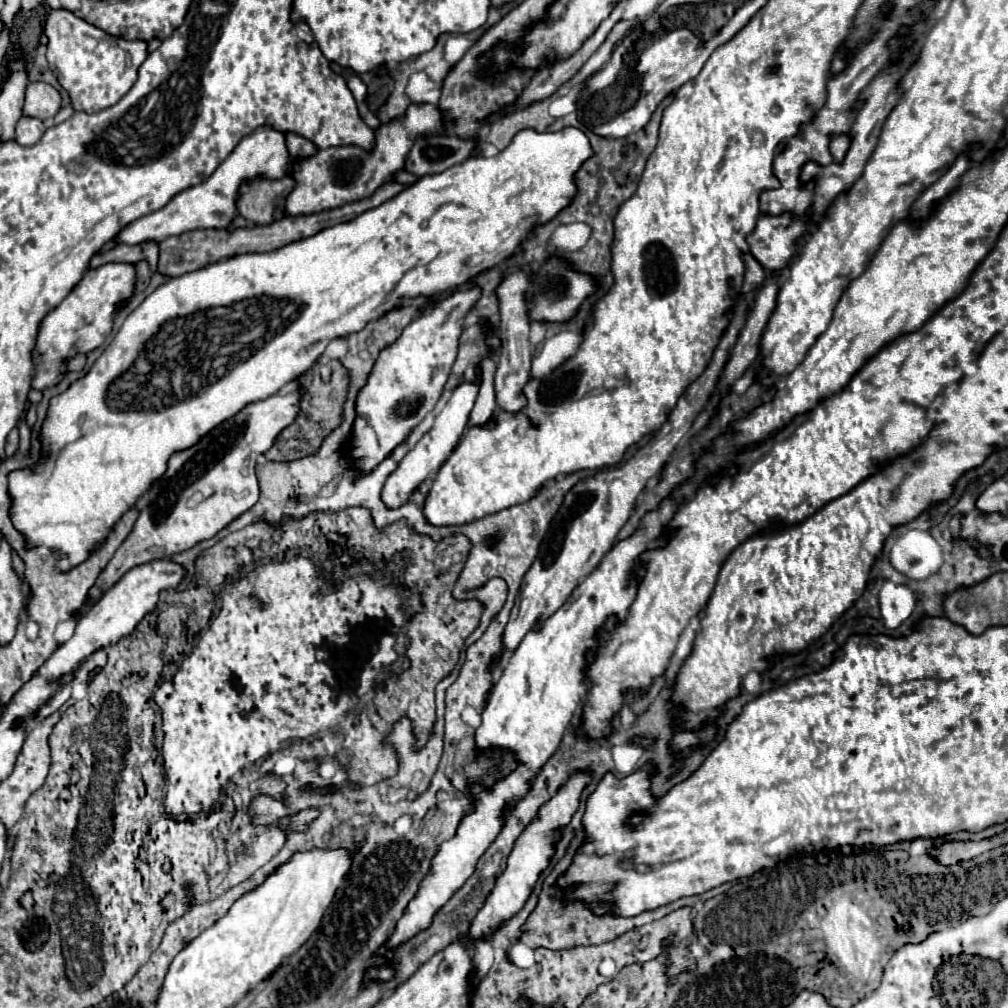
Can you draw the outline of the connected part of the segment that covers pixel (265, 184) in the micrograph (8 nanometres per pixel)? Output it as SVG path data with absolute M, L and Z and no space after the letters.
M256 177L250 181L244 181L238 189L236 207L238 213L254 223L254 225L266 225L274 219L284 217L284 199L294 189L294 181L284 179L266 179Z

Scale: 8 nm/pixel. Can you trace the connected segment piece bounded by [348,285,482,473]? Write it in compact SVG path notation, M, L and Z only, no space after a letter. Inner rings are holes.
M478 285L450 293L424 315L414 319L404 329L400 339L382 349L368 383L360 389L356 401L354 437L348 453L354 459L354 467L358 471L372 471L434 409L456 359L458 339L462 335L466 315L480 299L480 293L482 289Z

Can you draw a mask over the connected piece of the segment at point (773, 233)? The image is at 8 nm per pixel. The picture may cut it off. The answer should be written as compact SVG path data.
M790 213L770 217L760 215L756 229L750 233L750 253L768 271L784 269L798 249L798 239L808 231L808 217L794 219Z

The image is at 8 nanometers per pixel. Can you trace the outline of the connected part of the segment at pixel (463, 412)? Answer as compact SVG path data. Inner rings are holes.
M464 381L462 385L458 385L452 391L448 403L440 411L440 415L436 417L432 429L404 455L404 459L398 465L398 469L388 477L388 481L386 481L384 489L382 489L382 499L384 499L386 507L394 509L394 507L400 507L402 503L406 503L408 495L416 487L420 487L420 483L424 483L428 479L428 475L448 459L448 455L454 451L454 447L456 447L456 443L458 443L466 423L468 423L468 415L470 415L472 407L474 407L476 393L478 393L478 383L474 383L474 381Z

